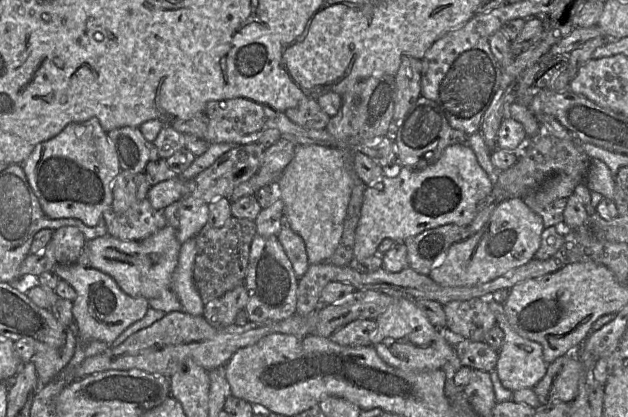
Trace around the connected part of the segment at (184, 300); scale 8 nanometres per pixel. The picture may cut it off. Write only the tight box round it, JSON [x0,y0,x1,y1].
[170,237,205,316]

